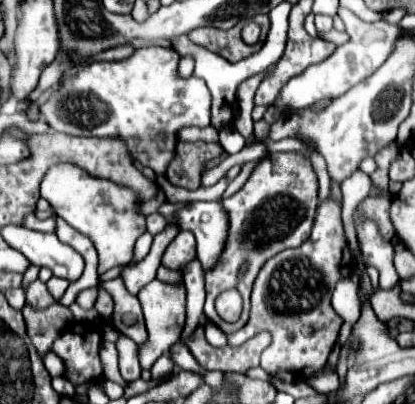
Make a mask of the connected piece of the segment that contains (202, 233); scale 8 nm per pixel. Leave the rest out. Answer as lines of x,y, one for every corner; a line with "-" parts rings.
192,202
168,220
178,222
180,230
190,230
196,236
198,260
204,270
216,266
216,258
224,250
224,234
228,234
228,216
220,202

